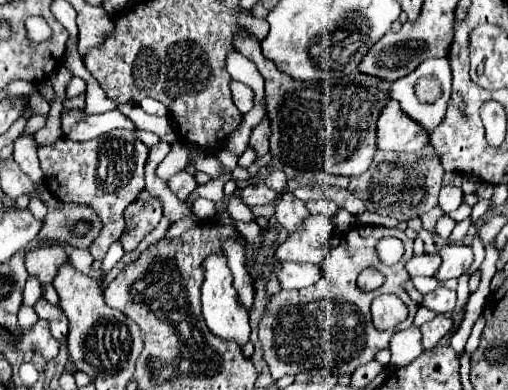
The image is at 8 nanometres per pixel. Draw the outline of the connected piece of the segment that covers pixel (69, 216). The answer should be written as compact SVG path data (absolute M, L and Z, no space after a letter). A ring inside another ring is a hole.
M61 203L57 209L48 209L44 219L44 225L39 235L29 243L29 249L41 246L41 241L52 240L58 243L67 243L75 247L87 247L91 245L91 239L99 235L101 223L95 217L95 213L89 207L73 203ZM79 221L87 221L91 229L85 235L74 235L71 227Z

